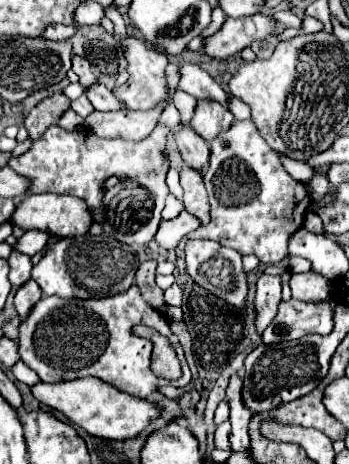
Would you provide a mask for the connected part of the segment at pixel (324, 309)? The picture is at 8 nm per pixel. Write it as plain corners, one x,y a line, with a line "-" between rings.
298,299
282,301
278,315
266,327
262,341
266,345
300,339
308,333
330,333
332,331
332,307
328,301
304,303

